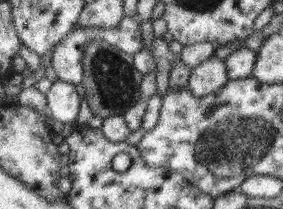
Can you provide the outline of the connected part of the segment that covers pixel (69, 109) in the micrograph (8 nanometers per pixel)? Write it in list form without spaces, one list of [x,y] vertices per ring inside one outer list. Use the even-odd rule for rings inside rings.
[[[56,80],[45,94],[48,115],[56,121],[72,122],[76,120],[81,98],[72,84]]]

